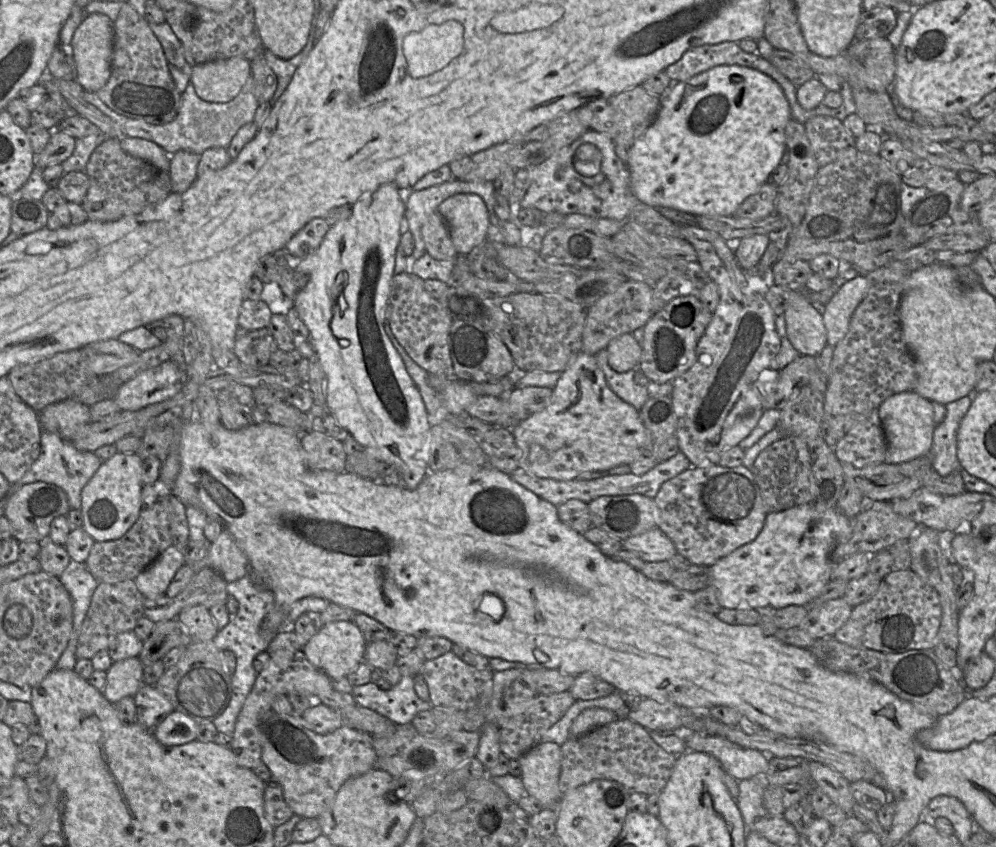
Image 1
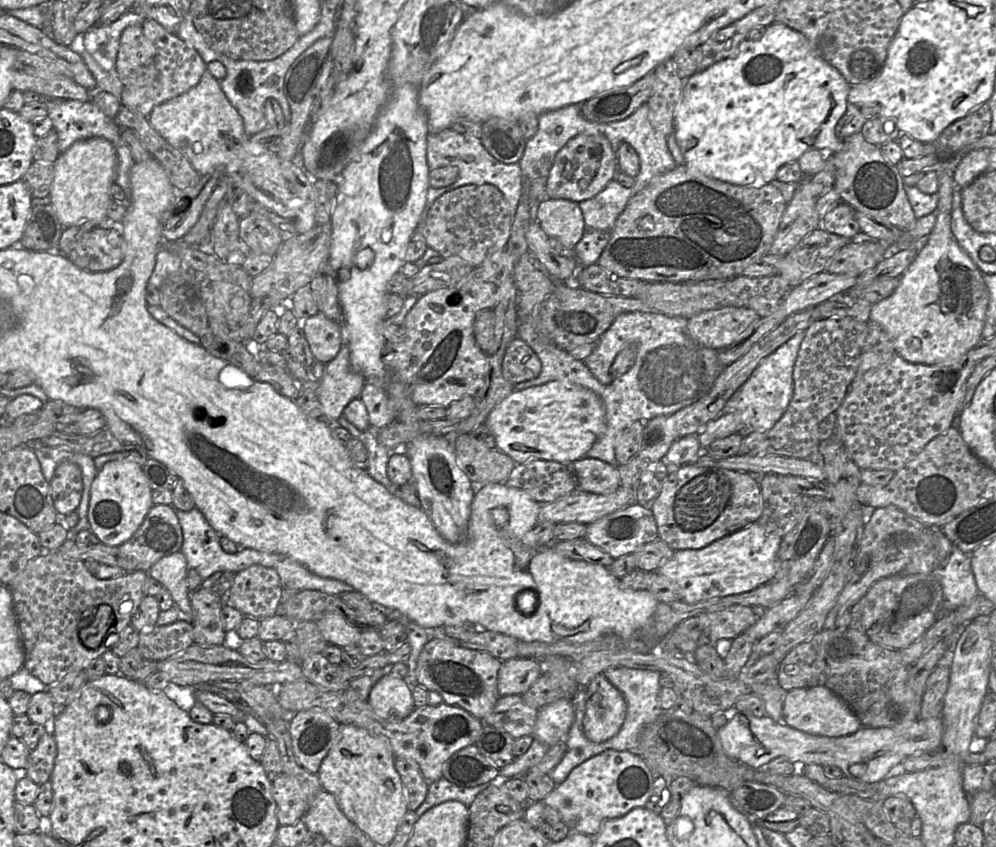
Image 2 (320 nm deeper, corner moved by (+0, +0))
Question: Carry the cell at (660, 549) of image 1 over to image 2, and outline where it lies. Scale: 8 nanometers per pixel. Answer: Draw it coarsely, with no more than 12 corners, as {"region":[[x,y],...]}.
{"region":[[649,503],[587,525],[584,538],[613,559],[659,538]]}

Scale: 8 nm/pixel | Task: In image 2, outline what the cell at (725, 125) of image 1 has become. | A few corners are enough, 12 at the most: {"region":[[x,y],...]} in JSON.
{"region":[[771,23],[684,80],[684,165],[762,187],[835,130],[851,86]]}

